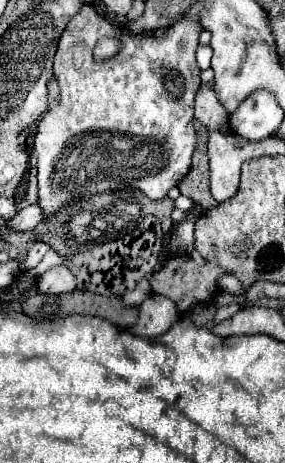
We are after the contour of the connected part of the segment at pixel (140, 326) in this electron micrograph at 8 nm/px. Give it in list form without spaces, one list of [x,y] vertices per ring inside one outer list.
[[[150,295],[138,307],[138,321],[128,331],[138,337],[164,335],[172,325],[170,323],[170,309],[172,309],[172,323],[174,323],[180,317],[180,313],[176,311],[176,305],[162,295]]]

